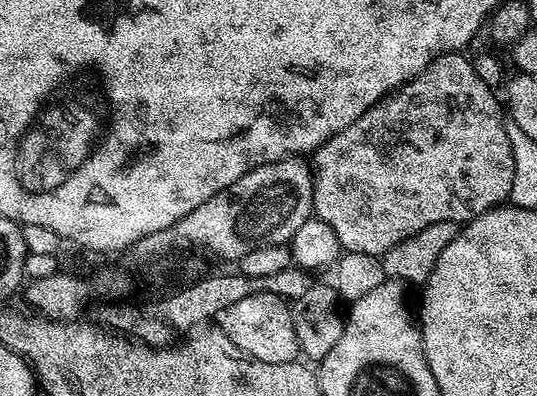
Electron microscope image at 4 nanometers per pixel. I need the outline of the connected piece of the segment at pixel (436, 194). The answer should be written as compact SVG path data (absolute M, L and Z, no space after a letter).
M462 51L447 52L439 56L421 74L417 74L402 88L394 91L389 96L383 97L357 122L350 124L345 130L333 134L321 147L313 153L313 212L314 215L326 225L330 226L333 234L337 234L337 242L343 252L356 252L357 254L373 254L382 257L390 248L397 246L405 238L425 230L425 226L437 226L437 222L453 222L464 225L468 220L485 214L491 208L500 207L508 199L513 190L513 150L510 149L509 134L506 133L508 121L505 119L505 108L495 95L496 89L490 88L477 74L474 63L463 57Z

